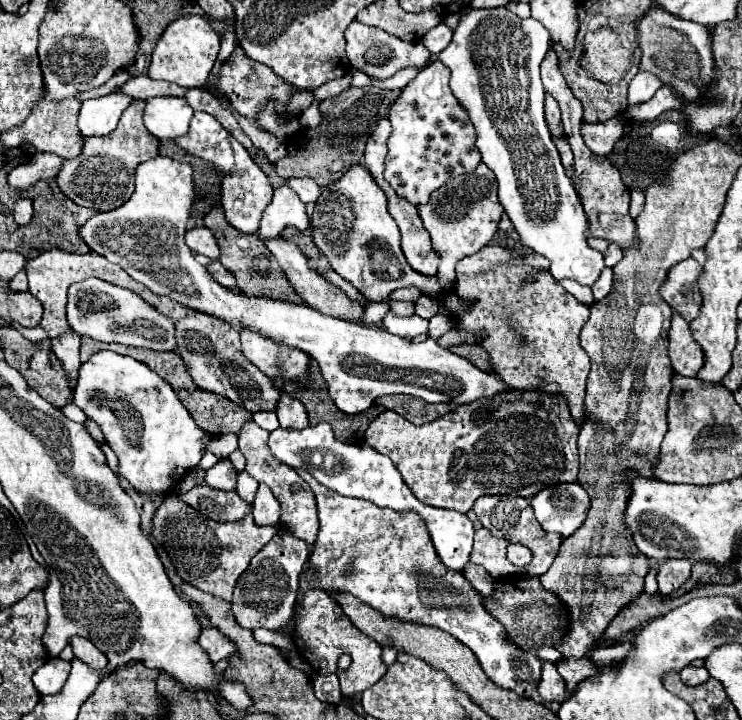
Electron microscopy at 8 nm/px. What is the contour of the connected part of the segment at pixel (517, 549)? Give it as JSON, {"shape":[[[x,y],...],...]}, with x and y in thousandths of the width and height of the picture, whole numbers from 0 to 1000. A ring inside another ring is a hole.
{"shape":[[[685,757],[685,779],[698,785],[698,788],[706,788],[709,782],[714,782],[714,763],[712,760],[704,760],[704,757]]]}

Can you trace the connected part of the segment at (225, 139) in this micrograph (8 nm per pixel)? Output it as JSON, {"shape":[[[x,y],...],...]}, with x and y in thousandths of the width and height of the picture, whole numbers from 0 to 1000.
{"shape":[[[264,154],[256,165],[256,179],[251,188],[237,193],[237,201],[253,213],[286,224],[302,243],[298,260],[298,283],[305,307],[326,324],[345,324],[350,315],[350,301],[367,276],[367,257],[353,235],[340,224],[334,210],[280,157]]]}

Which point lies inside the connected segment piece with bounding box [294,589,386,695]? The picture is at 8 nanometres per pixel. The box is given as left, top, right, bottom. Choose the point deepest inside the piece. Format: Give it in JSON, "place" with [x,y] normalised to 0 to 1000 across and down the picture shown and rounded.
{"place":[435,879]}

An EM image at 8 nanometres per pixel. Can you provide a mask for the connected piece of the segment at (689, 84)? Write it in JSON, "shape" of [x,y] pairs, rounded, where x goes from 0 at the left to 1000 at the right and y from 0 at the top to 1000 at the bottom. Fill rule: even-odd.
{"shape":[[[879,13],[860,32],[860,60],[865,65],[863,96],[881,99],[881,104],[887,104],[895,118],[908,121],[908,126],[927,140],[941,138],[951,124],[951,115],[962,110],[957,65],[951,65],[951,60],[957,60],[957,46],[946,35],[908,26],[908,21],[903,24],[895,15]],[[903,38],[908,38],[916,49],[911,43],[903,43]]]}

